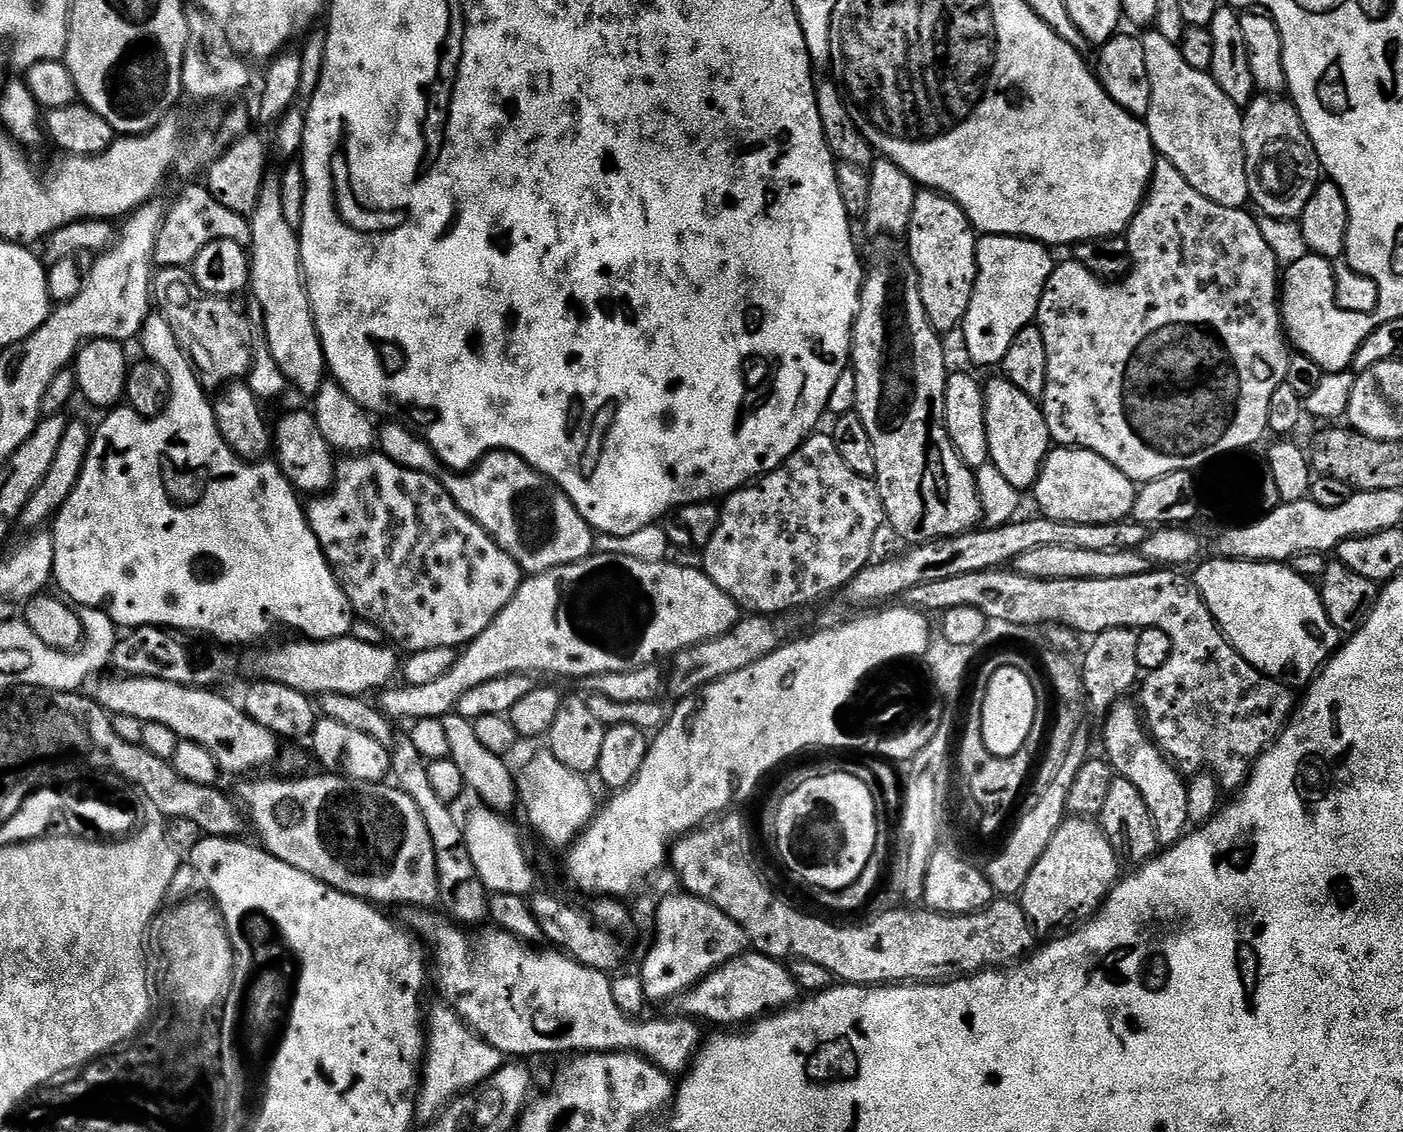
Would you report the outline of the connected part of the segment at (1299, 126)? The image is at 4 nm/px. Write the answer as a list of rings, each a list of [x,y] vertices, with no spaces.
[[[1276,94],[1257,95],[1243,109],[1244,157],[1251,203],[1274,220],[1299,221],[1310,194],[1322,183],[1320,159],[1291,99]]]

